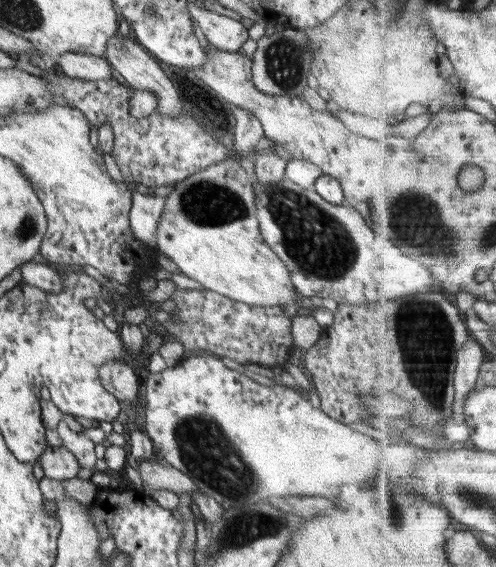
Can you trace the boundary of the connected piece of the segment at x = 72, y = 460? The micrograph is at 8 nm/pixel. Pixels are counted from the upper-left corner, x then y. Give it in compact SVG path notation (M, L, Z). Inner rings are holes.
M46 446L37 461L42 465L46 478L59 481L76 478L81 468L76 456L64 446Z

